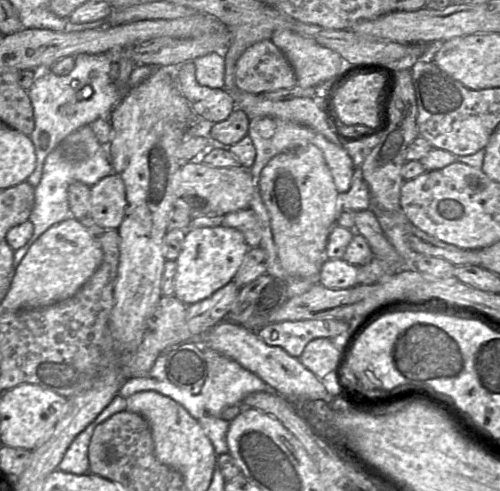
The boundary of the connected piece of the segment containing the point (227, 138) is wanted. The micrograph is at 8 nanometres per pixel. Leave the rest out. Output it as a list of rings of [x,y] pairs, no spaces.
[[[236,107],[230,116],[221,122],[214,123],[210,128],[213,144],[232,146],[248,135],[250,118],[244,110]]]

